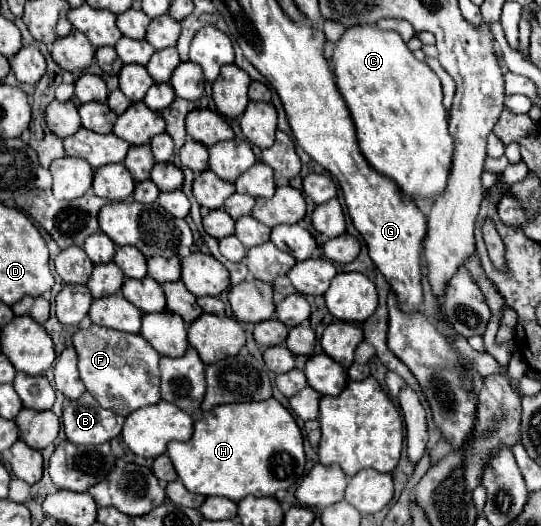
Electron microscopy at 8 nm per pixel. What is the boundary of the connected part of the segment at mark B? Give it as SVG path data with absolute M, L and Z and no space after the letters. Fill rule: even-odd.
M83 393L63 409L63 429L75 445L99 445L121 433L125 417L101 407L91 393Z

